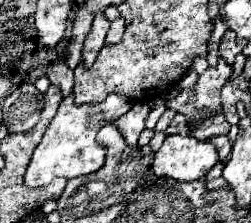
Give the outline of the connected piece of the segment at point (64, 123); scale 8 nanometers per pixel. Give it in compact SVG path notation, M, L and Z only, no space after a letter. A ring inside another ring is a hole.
M72 95L64 97L42 141L34 149L34 155L24 175L24 183L28 187L42 187L48 185L54 177L72 179L98 171L104 165L106 151L96 143L96 133L100 131L102 125L106 125L106 119L114 121L124 113L128 113L130 109L132 109L132 99L126 99L126 95L110 95L100 105L76 105Z

